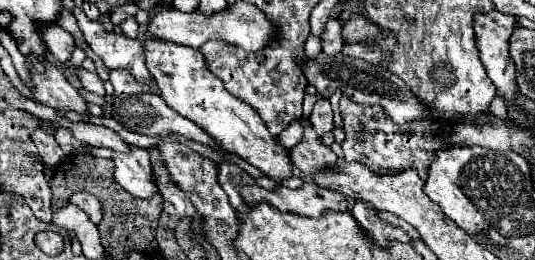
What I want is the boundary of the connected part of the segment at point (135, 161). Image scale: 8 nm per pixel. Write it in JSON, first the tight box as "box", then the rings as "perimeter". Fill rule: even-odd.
{"box":[114,145,158,199],"perimeter":[[[128,145],[128,153],[114,153],[114,179],[134,197],[150,199],[158,187],[152,177],[148,149]]]}

